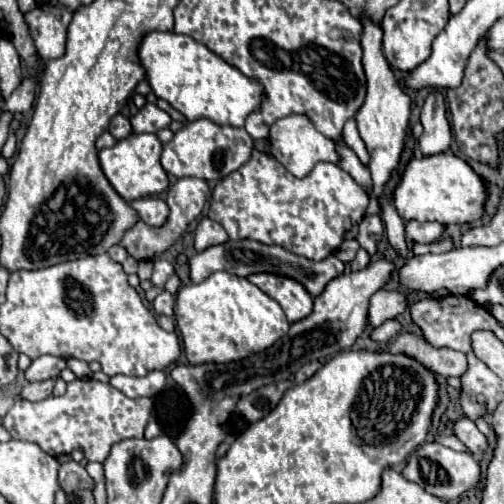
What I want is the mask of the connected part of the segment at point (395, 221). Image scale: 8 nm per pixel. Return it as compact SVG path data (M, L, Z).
M383 202L381 206L381 216L385 220L385 230L389 234L389 244L391 248L401 256L407 258L409 254L409 246L405 242L405 222L403 218L397 214L397 210L393 208L391 202Z

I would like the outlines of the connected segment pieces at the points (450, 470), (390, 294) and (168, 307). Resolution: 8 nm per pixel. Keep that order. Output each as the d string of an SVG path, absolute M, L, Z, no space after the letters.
M427 442L409 456L407 466L403 468L403 476L443 500L455 500L463 492L477 488L479 478L481 478L481 466L467 452L455 452L439 442Z
M401 290L375 292L369 304L369 324L381 326L385 320L397 318L399 314L403 314L407 306L409 306L409 300Z
M163 290L155 302L153 302L153 308L157 314L165 314L165 316L173 316L173 306L175 306L175 296L169 294L167 290Z

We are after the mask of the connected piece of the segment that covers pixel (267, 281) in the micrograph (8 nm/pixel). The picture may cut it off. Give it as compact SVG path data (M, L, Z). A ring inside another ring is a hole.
M253 274L249 276L249 282L261 288L269 298L279 302L279 306L287 314L289 324L309 316L313 310L313 304L311 304L313 296L309 296L309 292L305 292L305 288L295 280L273 276L273 274Z

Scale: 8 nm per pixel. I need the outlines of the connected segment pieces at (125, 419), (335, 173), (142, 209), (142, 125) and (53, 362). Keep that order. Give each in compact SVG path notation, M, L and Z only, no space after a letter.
M73 380L67 384L65 396L49 396L41 402L17 400L3 418L3 426L15 440L27 440L39 444L39 448L51 456L69 454L81 450L87 460L103 462L111 446L125 438L143 438L143 430L149 422L153 408L151 398L127 398L111 384L89 380Z
M253 150L249 162L245 162L237 172L229 174L213 188L211 208L207 216L219 222L227 230L231 240L249 238L261 244L283 246L285 250L297 252L299 256L311 260L325 260L341 246L343 240L357 236L357 228L365 216L367 204L369 204L369 196L361 190L361 186L333 162L319 162L309 176L295 178L273 156Z
M147 196L147 198L139 198L135 202L131 202L131 206L139 212L139 218L149 224L149 226L163 226L167 222L169 216L169 208L167 204L157 198L157 196Z
M145 104L137 116L131 118L133 132L159 132L161 128L167 128L171 124L171 116L163 110L159 110L155 104Z
M39 356L31 362L31 366L25 370L25 378L29 382L41 382L49 378L57 378L59 372L65 368L65 360L57 356Z

